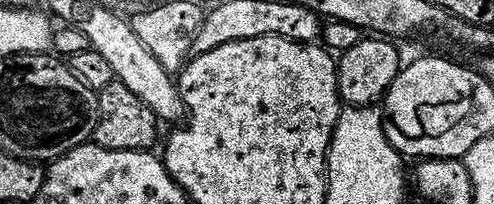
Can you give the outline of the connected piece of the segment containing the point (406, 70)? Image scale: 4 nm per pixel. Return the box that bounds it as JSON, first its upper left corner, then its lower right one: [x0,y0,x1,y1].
[382,57,456,150]

